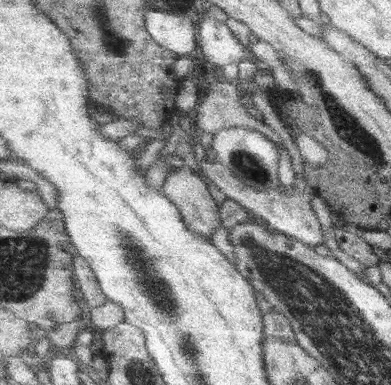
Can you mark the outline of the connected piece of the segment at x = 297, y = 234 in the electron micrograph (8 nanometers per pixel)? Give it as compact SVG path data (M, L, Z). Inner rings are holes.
M284 133L282 139L286 143L286 145L283 145L283 148L288 151L294 173L296 174L294 188L271 189L268 192L259 191L246 184L246 181L240 179L240 177L237 177L230 167L222 164L218 159L215 159L215 163L209 163L207 162L208 157L206 157L204 163L200 163L200 167L202 167L205 176L223 193L232 200L239 202L253 217L265 222L270 228L286 233L290 237L299 239L310 246L322 245L324 244L324 239L326 239L324 237L325 229L317 211L314 209L313 201L317 191L315 187L312 187L309 177L306 175L309 168L302 165L302 155L300 155L300 149L294 145L292 135Z

